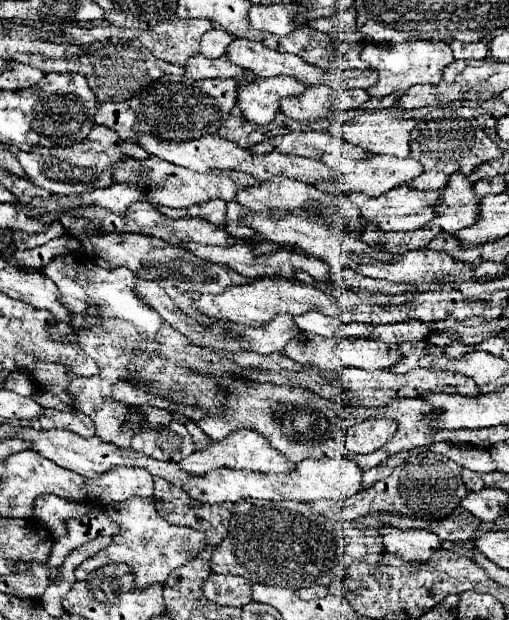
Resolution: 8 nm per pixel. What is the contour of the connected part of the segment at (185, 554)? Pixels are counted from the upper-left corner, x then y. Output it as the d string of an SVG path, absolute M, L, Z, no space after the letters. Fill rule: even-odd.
M129 498L127 502L115 502L115 506L107 506L105 514L109 520L113 520L119 530L113 536L111 544L101 550L97 556L85 560L77 570L75 578L85 580L89 572L107 566L107 564L117 564L117 562L127 562L131 570L135 572L137 586L149 586L153 582L165 582L169 572L175 570L177 566L183 566L195 554L199 554L205 548L205 534L199 530L191 530L189 526L175 526L169 524L159 512L155 510L155 500L153 498Z

